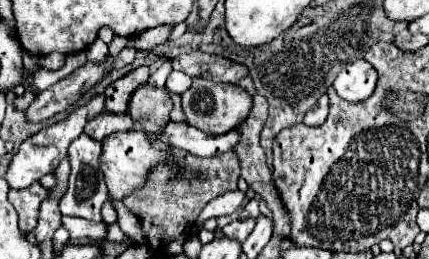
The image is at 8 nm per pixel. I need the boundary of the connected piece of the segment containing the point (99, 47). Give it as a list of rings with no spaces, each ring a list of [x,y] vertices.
[[[99,38],[86,50],[87,61],[94,63],[103,61],[108,54],[108,45]]]

